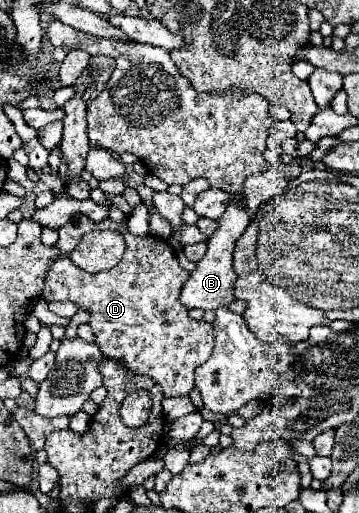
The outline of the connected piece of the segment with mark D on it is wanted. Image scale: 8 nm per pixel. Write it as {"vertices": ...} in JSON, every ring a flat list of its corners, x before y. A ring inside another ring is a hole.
{"vertices":[[75,216,57,232,57,248,63,258,47,270,43,298,47,302,71,300,79,304,79,308,87,308,91,312,89,324,95,332,95,342,107,358,119,358,133,370,139,370,139,374,155,378,165,396,187,396,193,390,195,368,211,356,213,328,205,320,191,320,187,308,179,304,177,296,183,282,189,278,189,272,181,270,175,252,159,238,133,236,125,224,111,220,97,224,85,216],[93,230,115,230,123,234,127,248,115,268,87,274,65,256]]}

